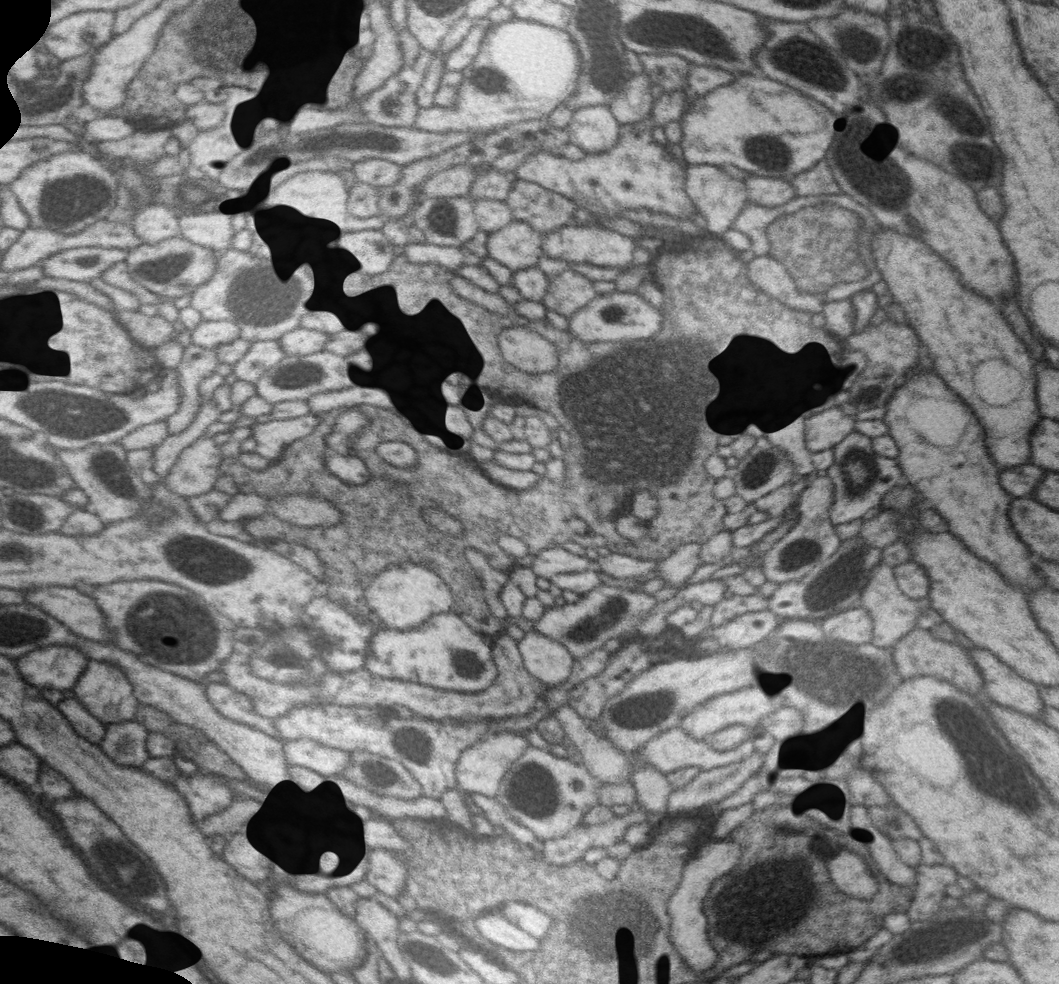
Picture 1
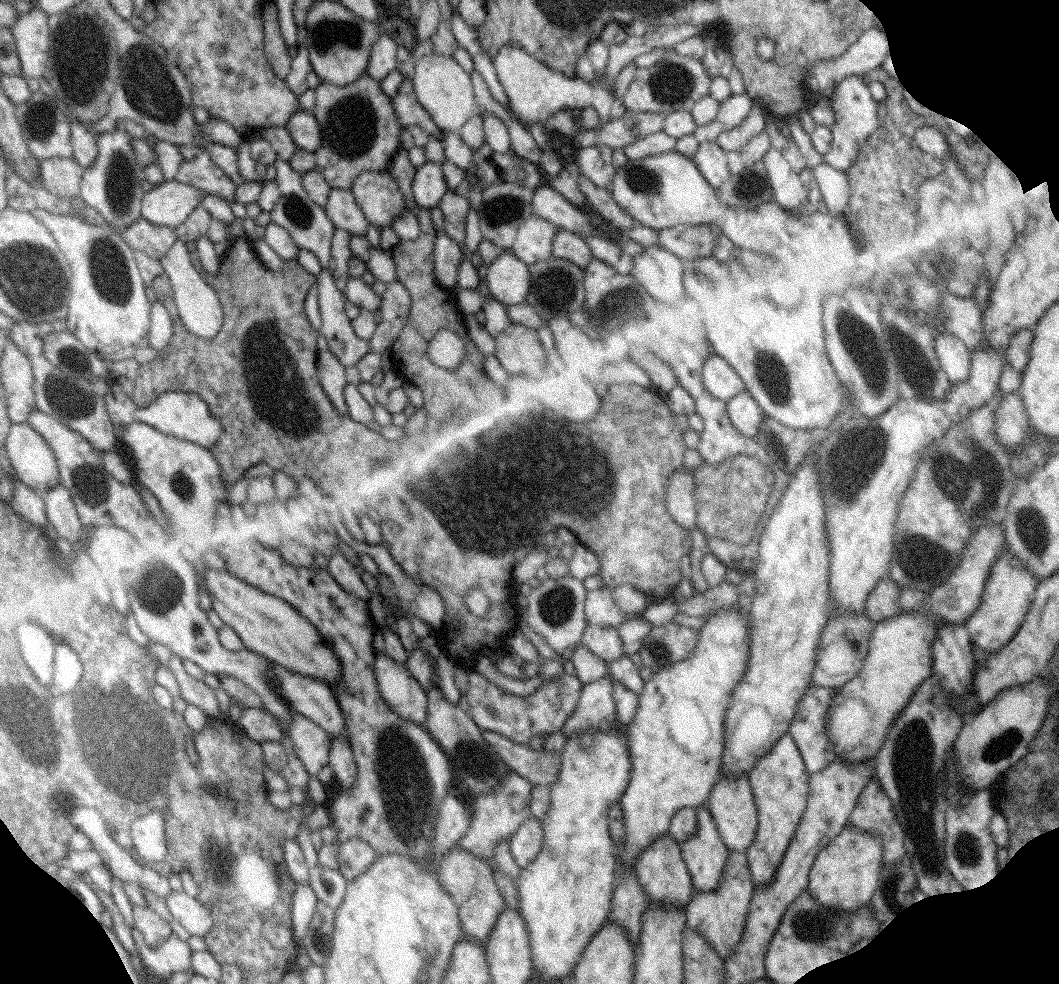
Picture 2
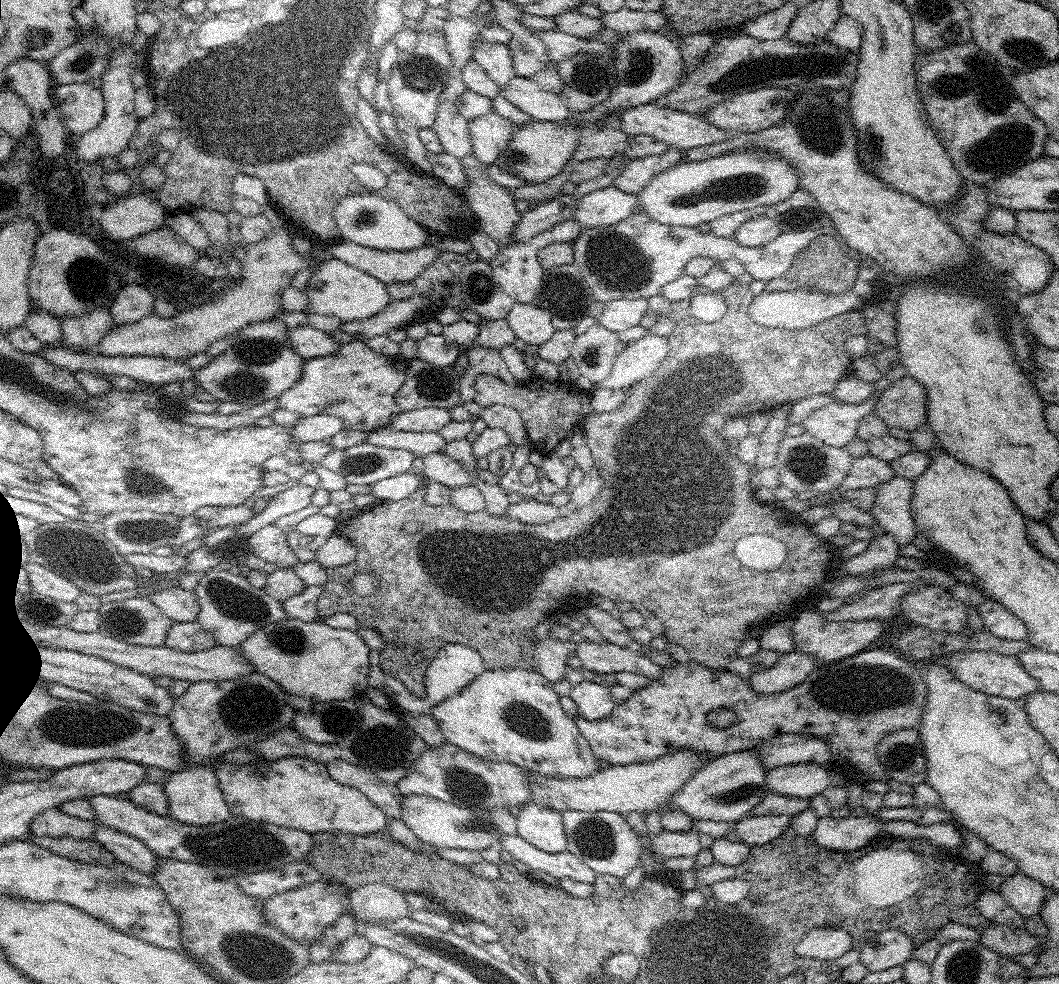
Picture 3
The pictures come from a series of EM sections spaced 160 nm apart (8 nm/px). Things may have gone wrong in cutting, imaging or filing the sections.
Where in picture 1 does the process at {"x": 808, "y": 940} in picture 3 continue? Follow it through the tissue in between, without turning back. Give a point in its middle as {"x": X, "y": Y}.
{"x": 780, "y": 970}

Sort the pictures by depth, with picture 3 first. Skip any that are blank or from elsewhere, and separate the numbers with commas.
3, 2, 1

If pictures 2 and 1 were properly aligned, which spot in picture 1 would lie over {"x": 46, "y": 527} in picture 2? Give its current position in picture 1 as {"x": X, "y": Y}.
{"x": 412, "y": 805}

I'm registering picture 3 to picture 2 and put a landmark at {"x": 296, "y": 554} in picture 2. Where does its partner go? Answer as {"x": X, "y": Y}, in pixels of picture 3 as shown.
{"x": 629, "y": 703}

